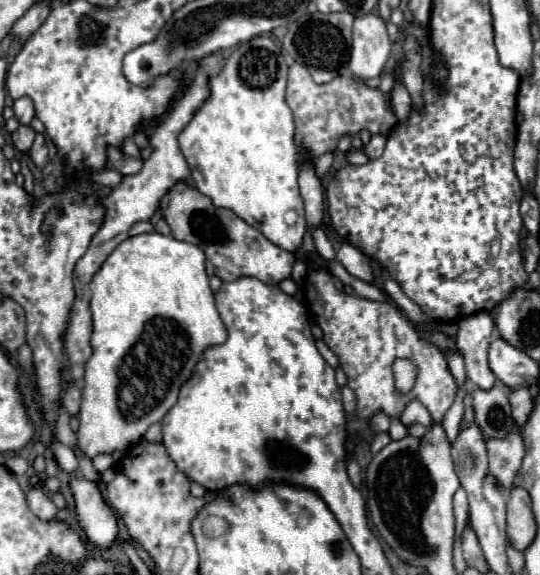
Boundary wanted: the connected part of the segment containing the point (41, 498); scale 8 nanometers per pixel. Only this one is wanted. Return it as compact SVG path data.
M32 487L30 489L30 493L28 493L28 507L42 521L50 521L58 513L58 507L48 499L48 495L40 487Z

